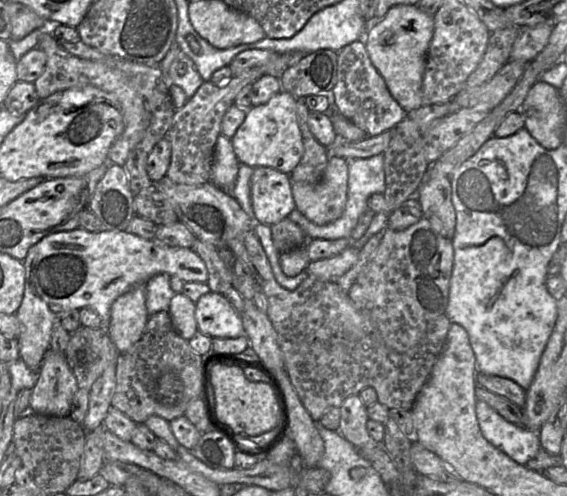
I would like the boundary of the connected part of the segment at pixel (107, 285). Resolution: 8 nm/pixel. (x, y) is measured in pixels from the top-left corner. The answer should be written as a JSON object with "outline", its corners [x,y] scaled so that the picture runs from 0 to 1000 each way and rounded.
{"outline":[[[145,460],[125,466],[92,470],[53,498],[41,524],[44,538],[44,585],[39,611],[28,629],[37,653],[30,679],[35,722],[51,744],[69,750],[81,708],[88,700],[93,655],[108,649],[113,635],[129,623],[150,619],[164,623],[178,641],[180,659],[189,665],[194,625],[199,609],[231,581],[256,573],[280,550],[319,560],[325,569],[365,571],[367,544],[360,526],[339,502],[330,498],[300,498],[277,484],[254,482],[224,466],[180,464],[159,468]]]}

